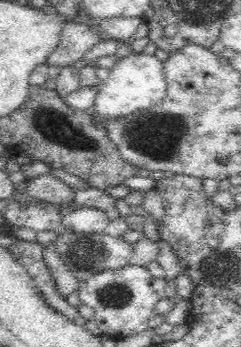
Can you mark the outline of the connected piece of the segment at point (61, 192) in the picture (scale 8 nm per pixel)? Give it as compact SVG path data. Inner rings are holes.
M51 174L27 178L21 183L21 189L27 196L47 203L62 203L75 199L73 190L63 180L54 178Z

